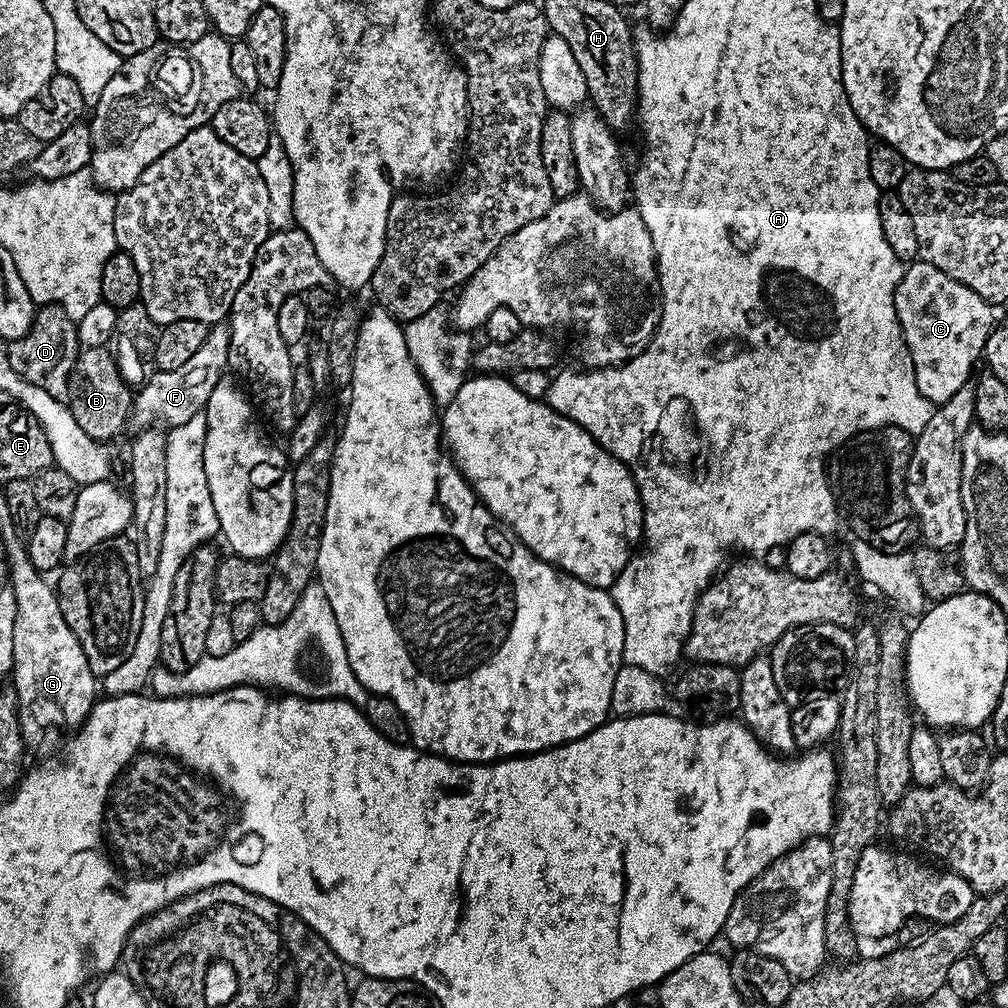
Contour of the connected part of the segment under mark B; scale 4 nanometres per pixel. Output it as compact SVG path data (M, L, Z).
M111 347L85 348L77 355L68 379L66 403L74 414L74 422L95 440L112 442L123 430L134 412L134 392L122 378Z

